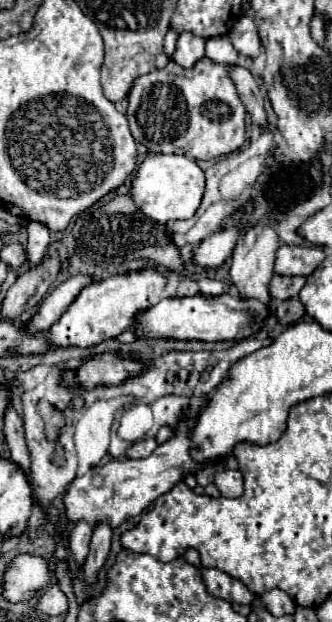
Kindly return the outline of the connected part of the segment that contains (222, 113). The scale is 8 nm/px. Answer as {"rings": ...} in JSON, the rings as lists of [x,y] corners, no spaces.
{"rings":[[[207,57],[199,59],[199,63],[187,71],[169,59],[167,67],[135,79],[129,95],[127,121],[133,137],[147,145],[151,153],[179,153],[191,159],[217,159],[237,151],[245,143],[245,107],[235,91],[235,83],[231,83],[227,75],[227,65],[211,63]]]}

